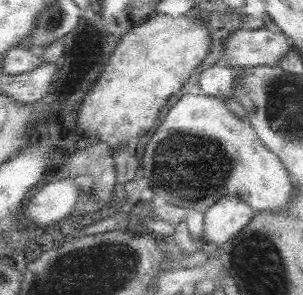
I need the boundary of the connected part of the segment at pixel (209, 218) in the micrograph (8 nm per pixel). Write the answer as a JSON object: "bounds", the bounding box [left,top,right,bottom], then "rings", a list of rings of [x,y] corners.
{"bounds":[204,195,258,247],"rings":[[[239,195],[223,197],[205,213],[204,241],[219,247],[228,244],[251,224],[257,214],[258,211]]]}

